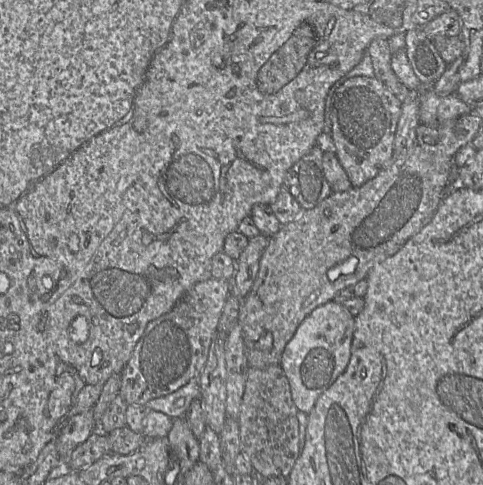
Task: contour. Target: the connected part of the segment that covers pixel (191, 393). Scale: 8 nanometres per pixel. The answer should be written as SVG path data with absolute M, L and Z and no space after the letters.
M193 378L175 392L149 400L146 406L175 419L185 416L191 402L196 398L200 398L200 386L198 379Z

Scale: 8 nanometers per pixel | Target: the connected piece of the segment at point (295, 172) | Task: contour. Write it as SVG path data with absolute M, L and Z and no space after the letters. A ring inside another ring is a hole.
M315 145L285 175L283 186L289 190L303 210L314 208L333 192L324 176L323 153Z

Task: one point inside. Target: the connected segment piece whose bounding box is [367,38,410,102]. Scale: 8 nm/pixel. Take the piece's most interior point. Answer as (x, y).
(379, 51)

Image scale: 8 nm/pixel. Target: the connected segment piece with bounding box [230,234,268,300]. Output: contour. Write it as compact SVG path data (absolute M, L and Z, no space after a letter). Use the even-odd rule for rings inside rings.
M259 234L248 240L248 245L236 260L236 272L230 283L230 293L243 300L249 293L259 269L259 261L268 244L268 237Z

